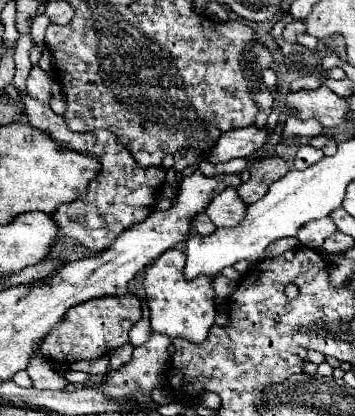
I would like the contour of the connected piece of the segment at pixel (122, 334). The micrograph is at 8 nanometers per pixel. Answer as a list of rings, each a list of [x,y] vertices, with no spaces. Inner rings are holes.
[[[136,294],[92,298],[88,302],[76,304],[64,314],[64,320],[60,320],[52,328],[52,332],[44,338],[40,348],[42,356],[54,362],[76,362],[110,354],[112,350],[128,342],[128,330],[140,318],[142,318],[142,300]]]

